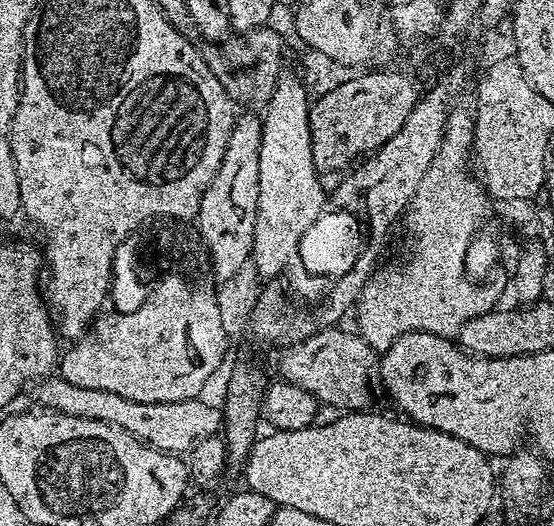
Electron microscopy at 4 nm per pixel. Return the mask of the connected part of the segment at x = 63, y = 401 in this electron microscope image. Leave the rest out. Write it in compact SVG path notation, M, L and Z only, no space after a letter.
M51 374L35 383L34 400L43 404L43 409L53 410L64 416L79 416L89 420L99 420L105 424L111 424L117 428L128 430L138 440L158 448L162 452L171 454L186 454L193 448L196 442L200 442L209 436L217 436L223 431L224 421L222 413L217 407L205 404L202 398L193 400L181 400L180 402L132 402L132 398L120 398L120 394L112 394L108 390L84 390L84 386L72 386L72 382L63 380L61 375Z

